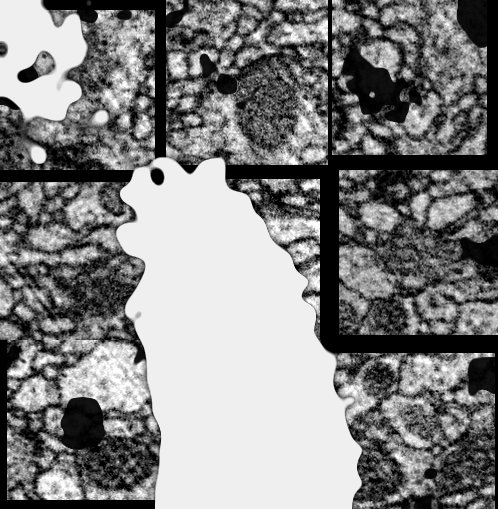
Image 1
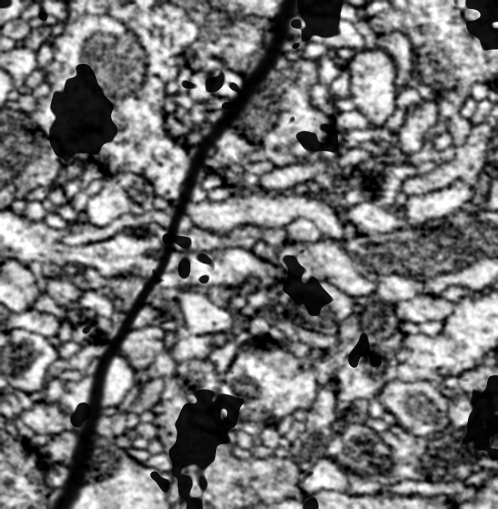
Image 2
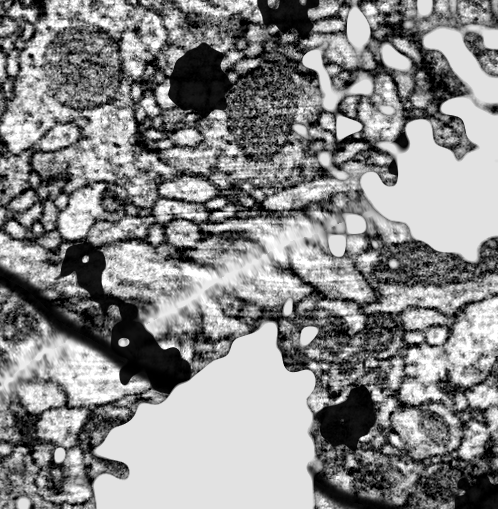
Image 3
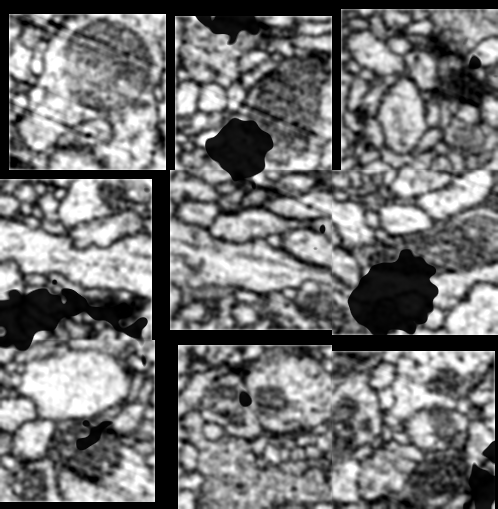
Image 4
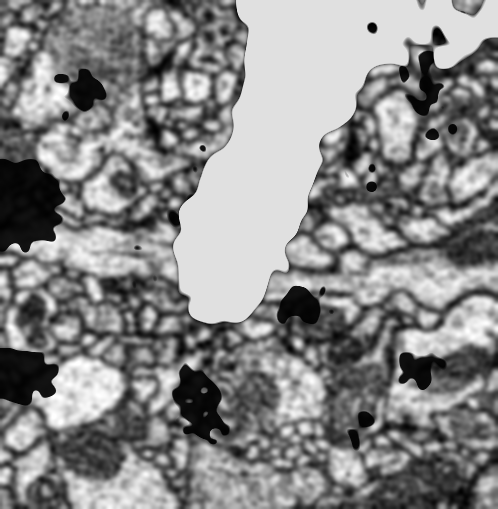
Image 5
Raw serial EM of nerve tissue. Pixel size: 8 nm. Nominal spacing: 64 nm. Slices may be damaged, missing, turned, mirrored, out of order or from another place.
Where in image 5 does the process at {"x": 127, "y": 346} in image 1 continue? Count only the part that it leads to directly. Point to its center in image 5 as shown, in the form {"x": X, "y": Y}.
{"x": 78, "y": 393}

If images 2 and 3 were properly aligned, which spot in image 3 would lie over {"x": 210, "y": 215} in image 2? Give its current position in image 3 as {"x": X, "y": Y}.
{"x": 213, "y": 232}

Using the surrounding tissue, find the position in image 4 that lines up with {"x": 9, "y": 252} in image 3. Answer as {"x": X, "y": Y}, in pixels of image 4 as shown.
{"x": 14, "y": 236}

